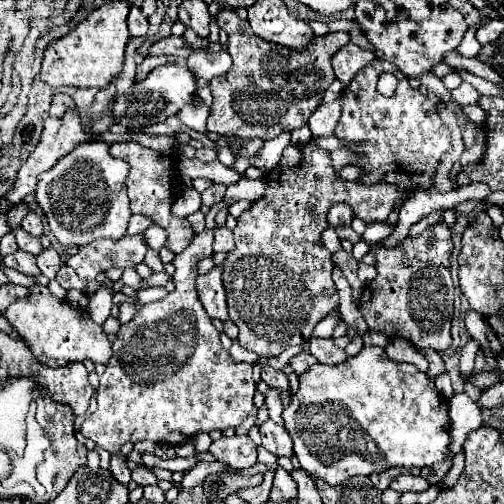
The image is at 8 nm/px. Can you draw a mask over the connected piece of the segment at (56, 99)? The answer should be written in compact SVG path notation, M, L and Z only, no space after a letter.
M58 93L52 97L52 105L50 107L49 115L51 117L59 118L59 115L61 115L65 109L75 109L75 107L75 102L70 96Z

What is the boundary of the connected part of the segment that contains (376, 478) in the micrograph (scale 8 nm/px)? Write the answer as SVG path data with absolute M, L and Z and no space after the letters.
M387 469L387 471L383 471L383 473L375 473L375 475L371 475L371 481L373 481L375 487L385 489L397 475L399 475L397 469Z

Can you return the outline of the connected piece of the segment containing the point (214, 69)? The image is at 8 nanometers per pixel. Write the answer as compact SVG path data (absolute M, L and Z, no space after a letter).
M207 49L195 51L187 57L187 67L197 79L211 81L229 71L231 55L227 51L219 51L219 53L211 53Z

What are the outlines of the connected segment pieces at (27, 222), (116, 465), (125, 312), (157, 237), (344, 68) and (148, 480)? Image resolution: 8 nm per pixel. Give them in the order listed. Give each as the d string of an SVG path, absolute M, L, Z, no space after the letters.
M29 211L29 213L27 213L27 217L23 219L21 227L23 227L27 233L35 235L35 237L41 237L41 235L43 235L43 225L41 225L41 219L39 219L39 215L37 215L35 211Z
M115 453L111 457L111 467L109 469L111 469L111 473L115 475L115 479L119 483L129 485L129 481L131 481L131 469L127 467L127 457L123 453Z
M120 303L119 304L119 320L121 325L125 325L125 323L129 323L131 319L133 319L136 313L136 306L132 303Z
M151 225L151 227L145 231L145 237L147 237L147 245L149 245L151 249L155 249L155 251L159 251L159 249L165 245L165 241L167 241L167 233L165 233L165 229L161 229L159 225Z
M347 43L345 47L341 47L333 55L331 63L333 63L333 71L335 71L337 79L341 79L347 85L347 83L353 81L353 77L357 75L357 71L363 69L365 65L369 65L373 59L375 59L373 51L361 49L355 43Z
M135 469L133 471L133 481L137 485L155 485L157 483L157 477L151 469Z

